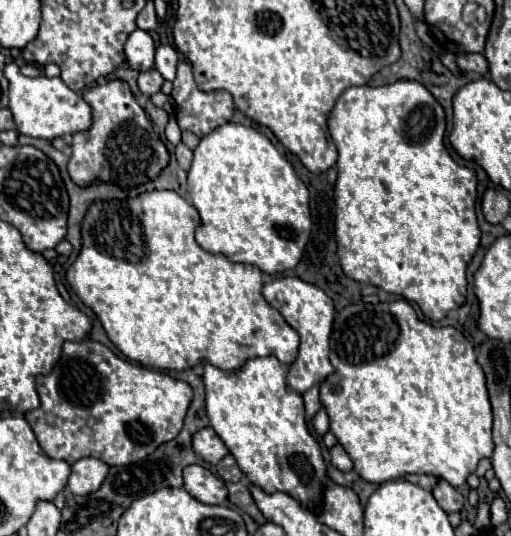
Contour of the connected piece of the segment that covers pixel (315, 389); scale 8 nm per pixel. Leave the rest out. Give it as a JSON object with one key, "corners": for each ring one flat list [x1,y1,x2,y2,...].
{"corners":[[313,385,303,395,303,401,305,401,305,415,307,415,307,419,313,419,315,413,321,409,321,403,319,403,319,385]]}

